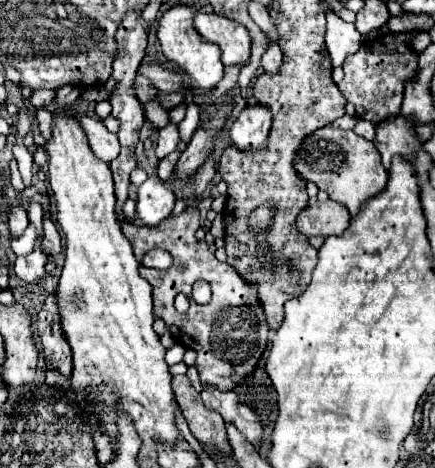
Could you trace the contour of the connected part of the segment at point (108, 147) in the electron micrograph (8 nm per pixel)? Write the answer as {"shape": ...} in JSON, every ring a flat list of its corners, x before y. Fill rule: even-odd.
{"shape":[[71,112,71,116,81,124,83,132,87,134,89,138,89,146,93,150,93,154,103,160,103,162,109,162,113,158,117,158,119,154,119,140,113,132,109,132,101,120,93,120,91,116,83,114,83,112]]}

